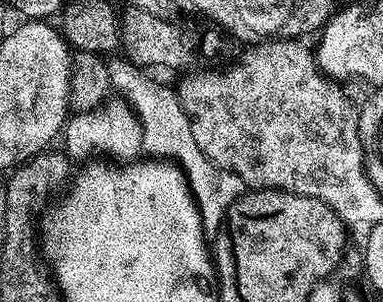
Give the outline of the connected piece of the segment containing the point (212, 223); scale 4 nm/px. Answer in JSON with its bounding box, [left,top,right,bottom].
[126,78,244,234]

